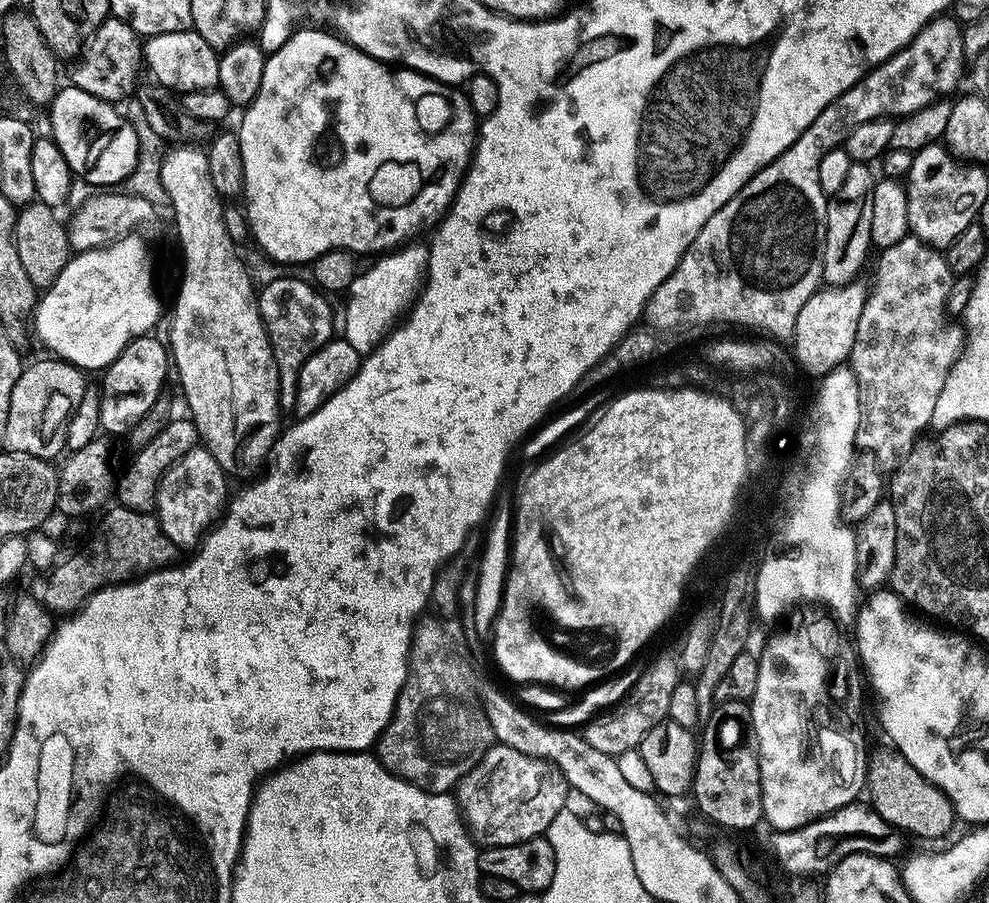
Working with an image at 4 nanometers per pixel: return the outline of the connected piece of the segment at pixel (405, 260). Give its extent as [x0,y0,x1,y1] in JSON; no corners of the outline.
[342,242,428,354]

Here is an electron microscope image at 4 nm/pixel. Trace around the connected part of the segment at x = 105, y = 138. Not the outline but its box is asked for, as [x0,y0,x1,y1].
[50,86,129,186]

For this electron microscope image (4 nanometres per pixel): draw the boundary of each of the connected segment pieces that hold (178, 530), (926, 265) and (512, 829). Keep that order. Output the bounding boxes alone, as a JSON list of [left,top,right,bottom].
[[154,448,230,550],[850,234,966,458],[454,742,570,848]]

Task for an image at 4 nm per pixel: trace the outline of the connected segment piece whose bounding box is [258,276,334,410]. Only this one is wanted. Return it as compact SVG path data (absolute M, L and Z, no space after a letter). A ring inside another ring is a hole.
M280 276L277 280L270 281L265 288L261 287L258 292L260 317L272 347L274 362L278 366L280 407L284 410L296 407L298 374L306 358L310 358L310 354L326 346L334 336L332 308L328 305L329 297L307 279L304 280L295 280L292 276Z

